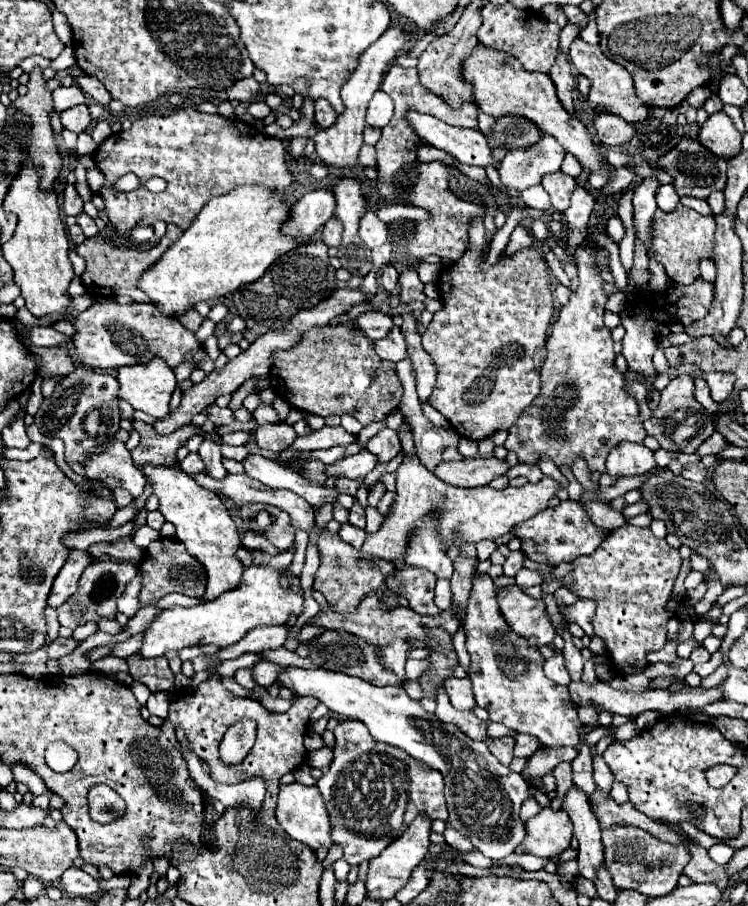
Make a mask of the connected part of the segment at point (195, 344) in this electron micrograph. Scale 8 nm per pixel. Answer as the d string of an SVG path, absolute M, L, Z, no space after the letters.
M131 302L129 306L119 304L93 304L81 312L75 322L75 336L71 340L75 358L91 366L93 370L115 370L131 364L147 364L153 356L159 356L167 362L169 368L177 368L185 354L193 356L193 364L201 366L201 360L207 356L203 344L173 316L161 316L153 304Z

